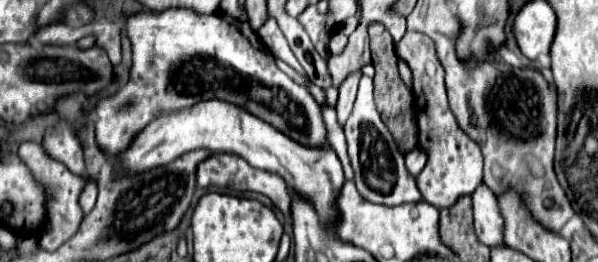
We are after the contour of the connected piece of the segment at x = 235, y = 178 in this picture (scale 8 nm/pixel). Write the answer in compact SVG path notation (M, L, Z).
M209 155L207 159L203 159L197 165L195 177L197 177L199 187L217 185L217 187L229 187L229 189L235 189L235 191L263 193L273 201L275 207L281 209L285 219L291 217L291 195L287 191L287 185L283 183L283 179L279 179L279 175L271 175L267 171L255 171L255 167L251 167L249 163L243 163L243 159L239 159L239 155Z

